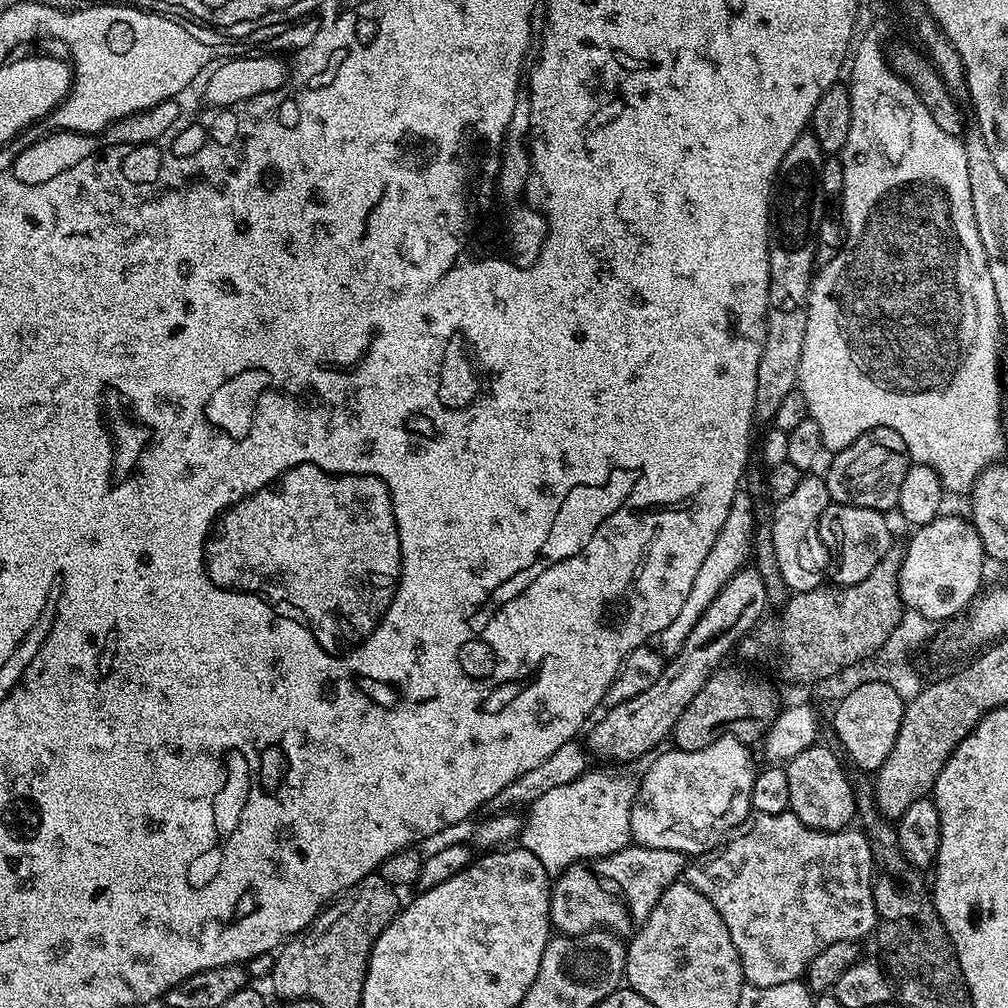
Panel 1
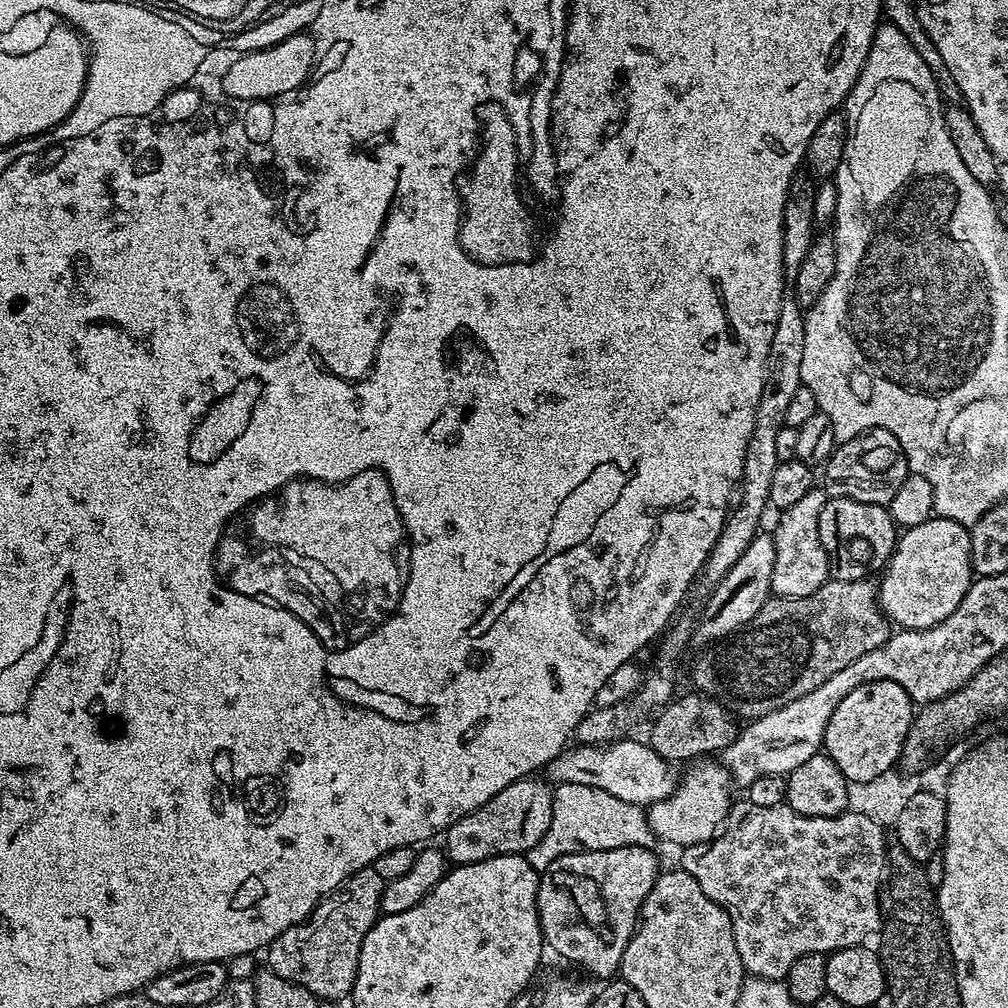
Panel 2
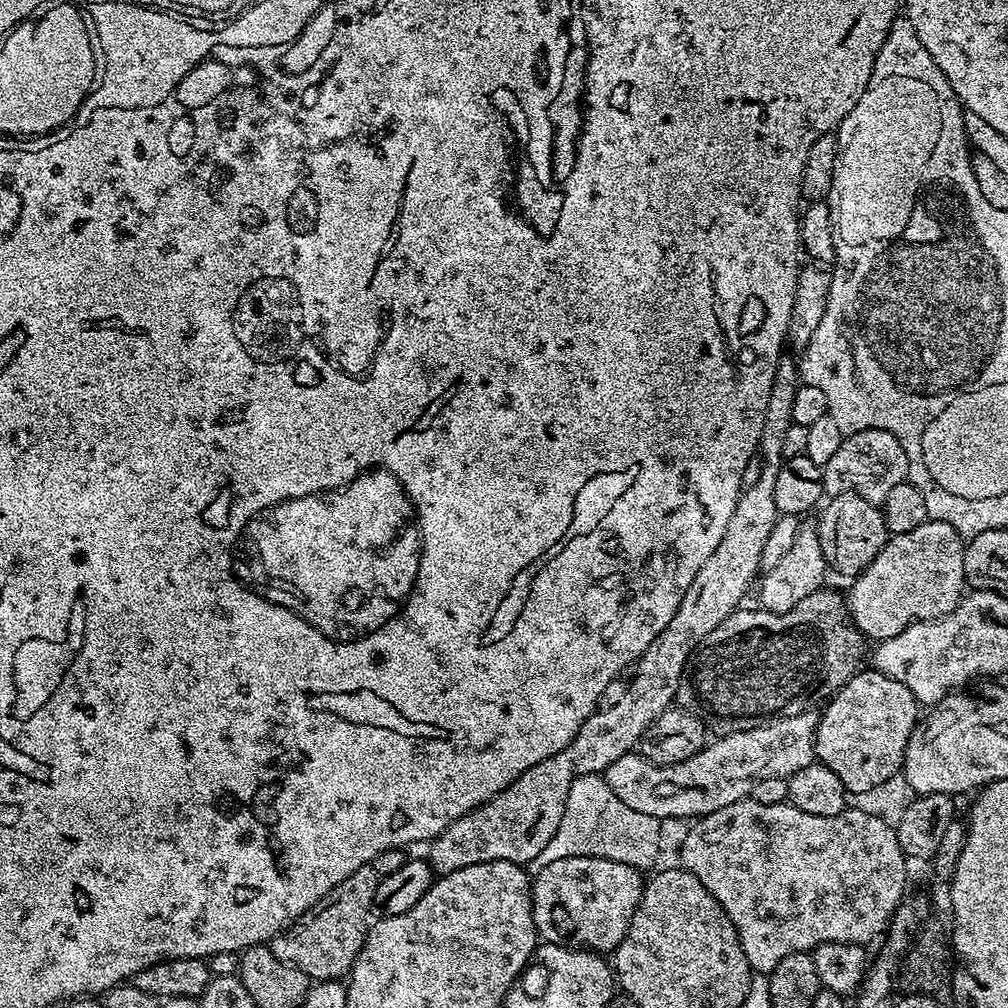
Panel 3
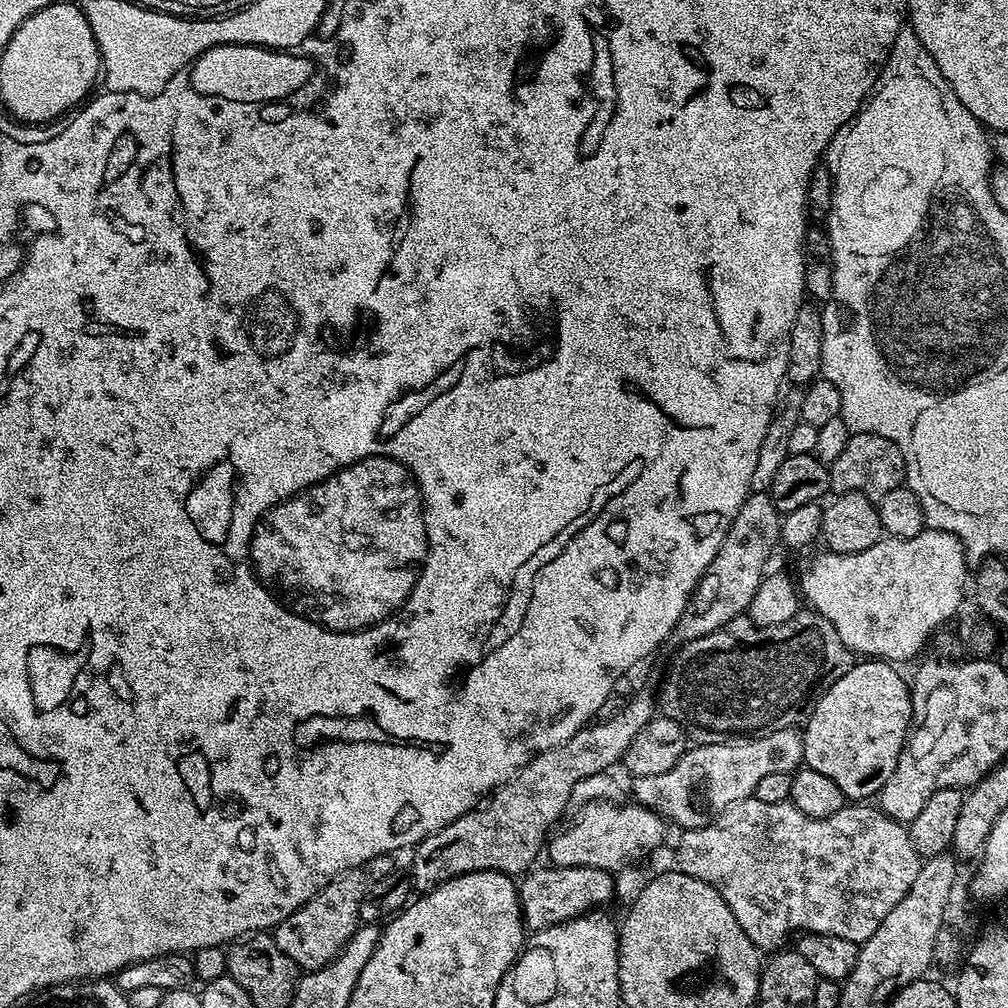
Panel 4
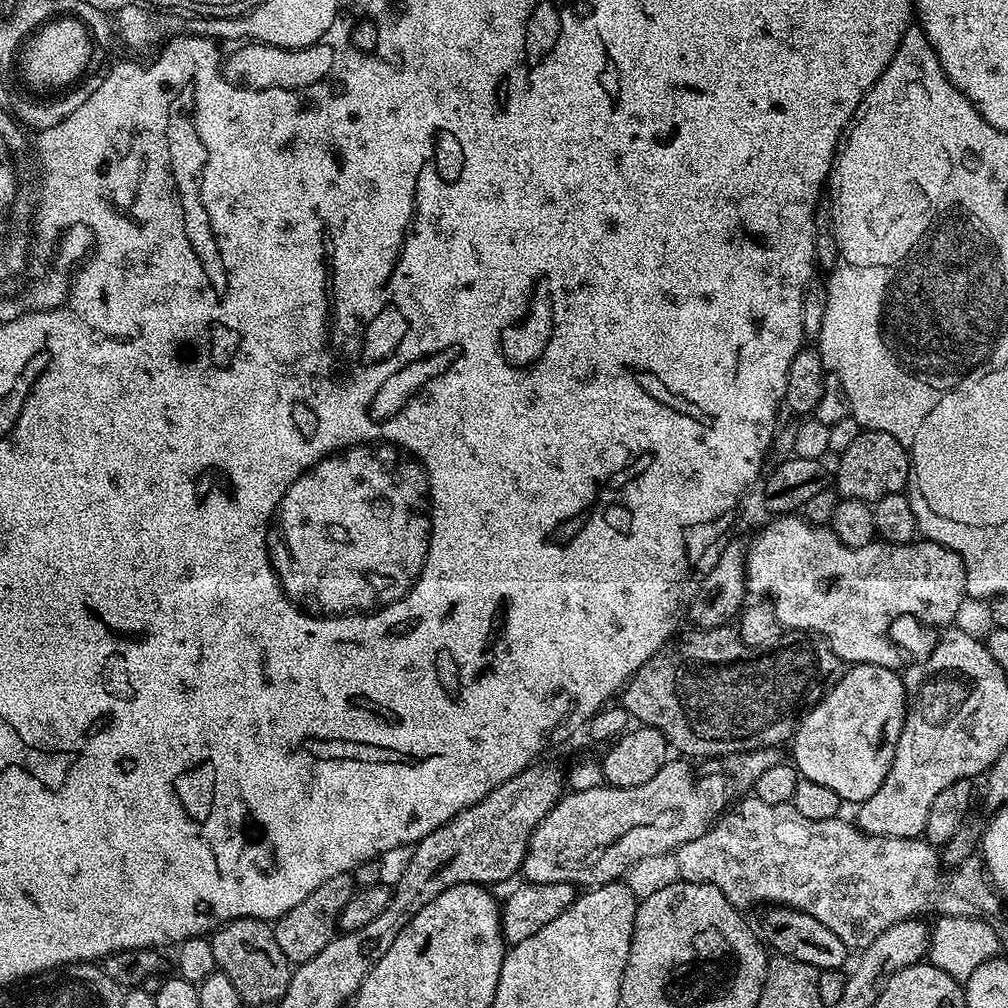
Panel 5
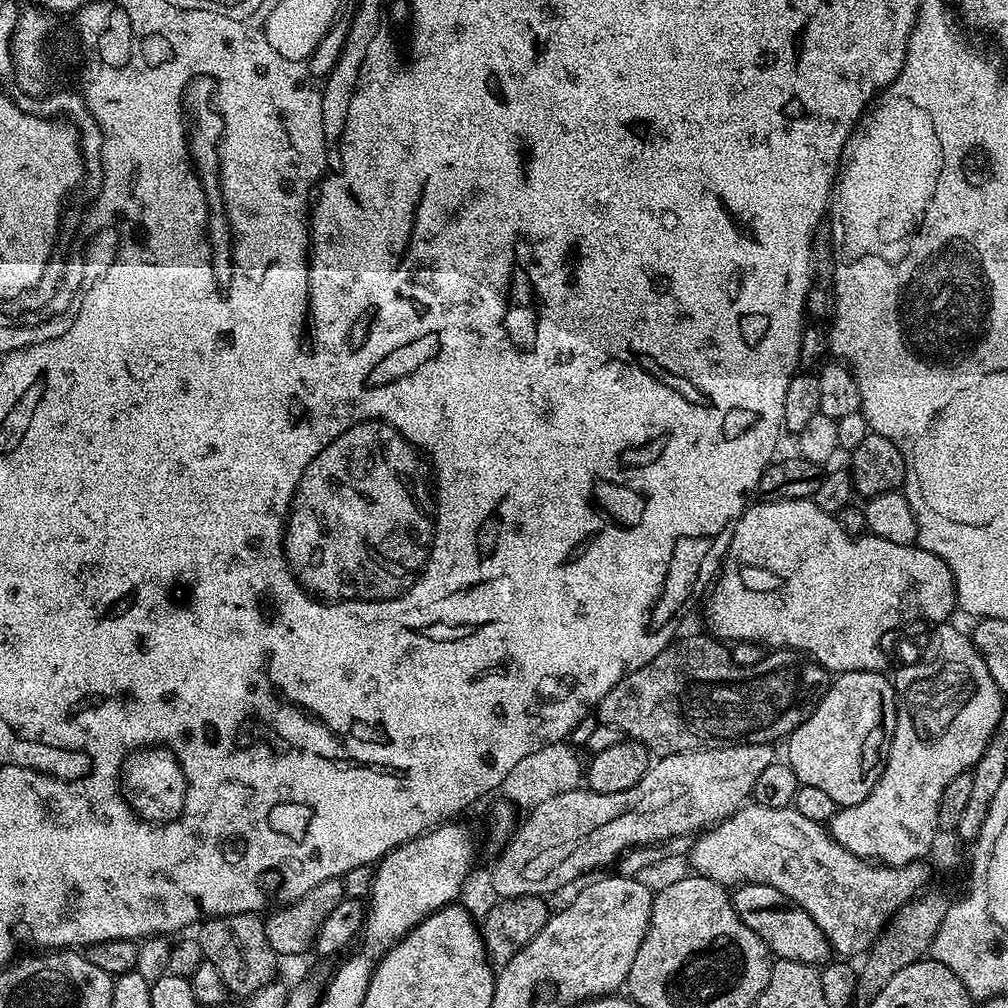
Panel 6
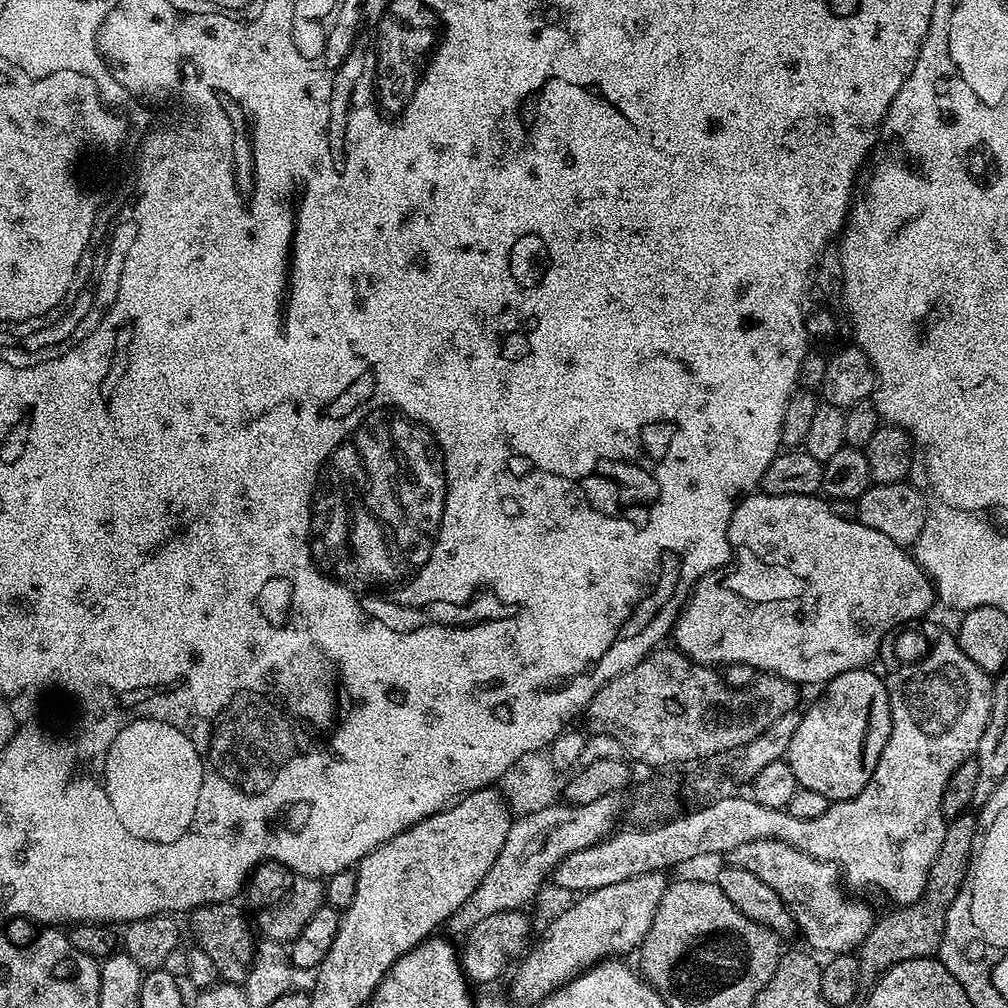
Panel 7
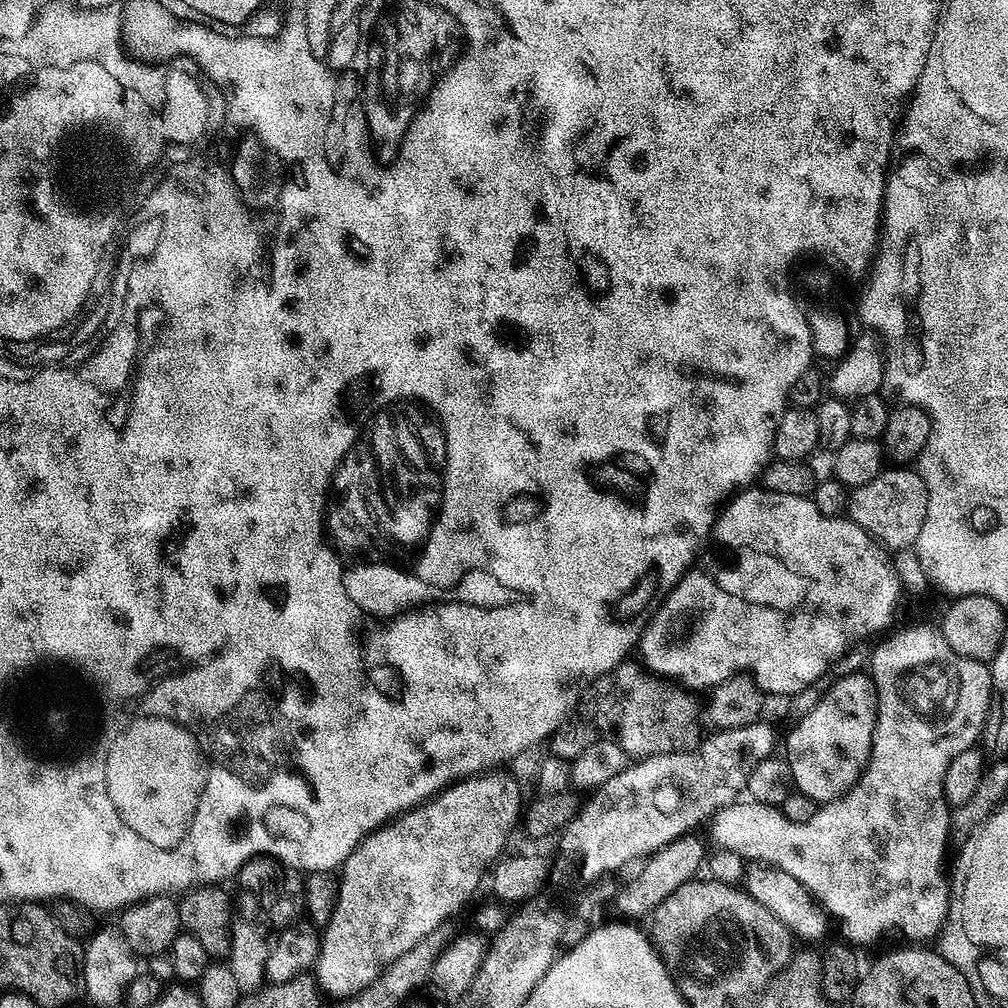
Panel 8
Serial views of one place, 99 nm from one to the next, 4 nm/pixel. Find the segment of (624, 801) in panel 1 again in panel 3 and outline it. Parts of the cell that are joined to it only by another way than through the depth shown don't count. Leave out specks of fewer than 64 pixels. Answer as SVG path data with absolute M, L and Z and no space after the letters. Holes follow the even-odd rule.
M603 775L580 776L570 786L570 794L566 794L566 810L562 810L562 822L558 822L554 838L546 842L542 854L530 861L526 871L529 877L535 878L550 862L575 856L606 858L637 870L652 870L661 863L660 828L662 822L657 816L630 810L630 806L610 790Z

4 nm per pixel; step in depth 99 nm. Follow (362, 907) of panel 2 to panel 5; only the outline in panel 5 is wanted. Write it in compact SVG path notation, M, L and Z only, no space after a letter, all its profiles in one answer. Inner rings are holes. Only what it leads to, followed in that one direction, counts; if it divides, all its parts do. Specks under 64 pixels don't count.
M350 872L326 878L326 882L322 882L322 886L314 890L314 894L302 898L298 906L294 906L285 916L275 921L272 933L289 962L293 965L310 962L314 954L319 954L328 945L333 936L337 935L342 908L346 906L346 902L350 902L353 891L354 881Z

